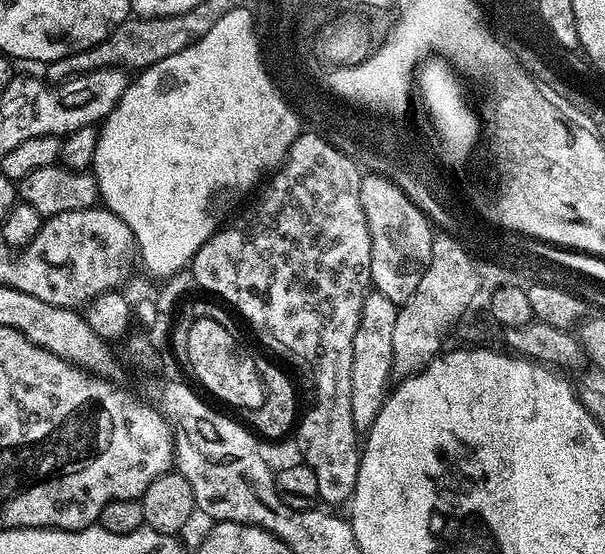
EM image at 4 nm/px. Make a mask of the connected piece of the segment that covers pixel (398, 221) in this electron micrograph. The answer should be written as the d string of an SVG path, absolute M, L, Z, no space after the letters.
M374 173L368 176L361 180L359 200L370 229L373 284L377 292L399 305L416 292L418 281L429 265L434 229L428 216L390 179Z

